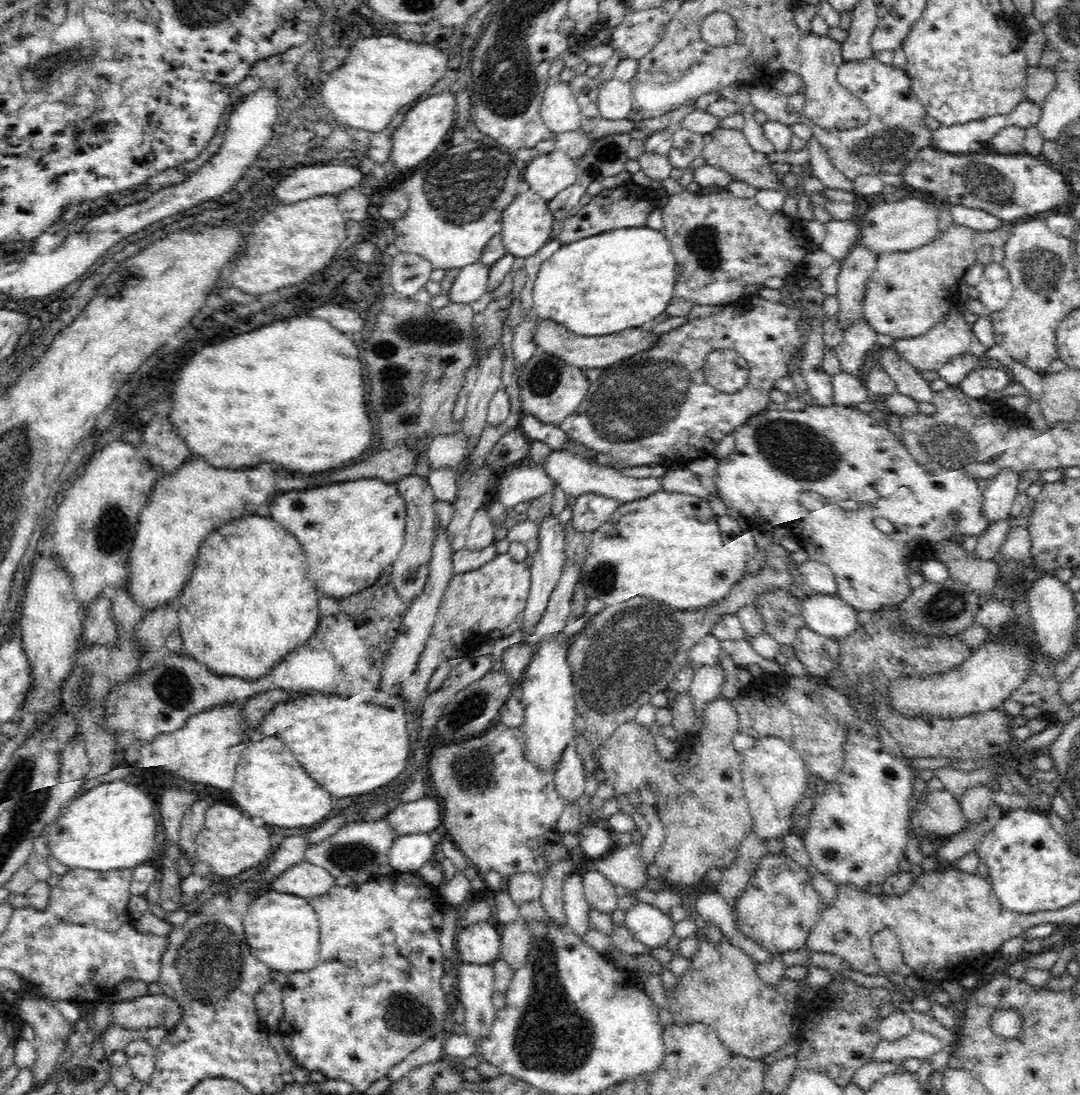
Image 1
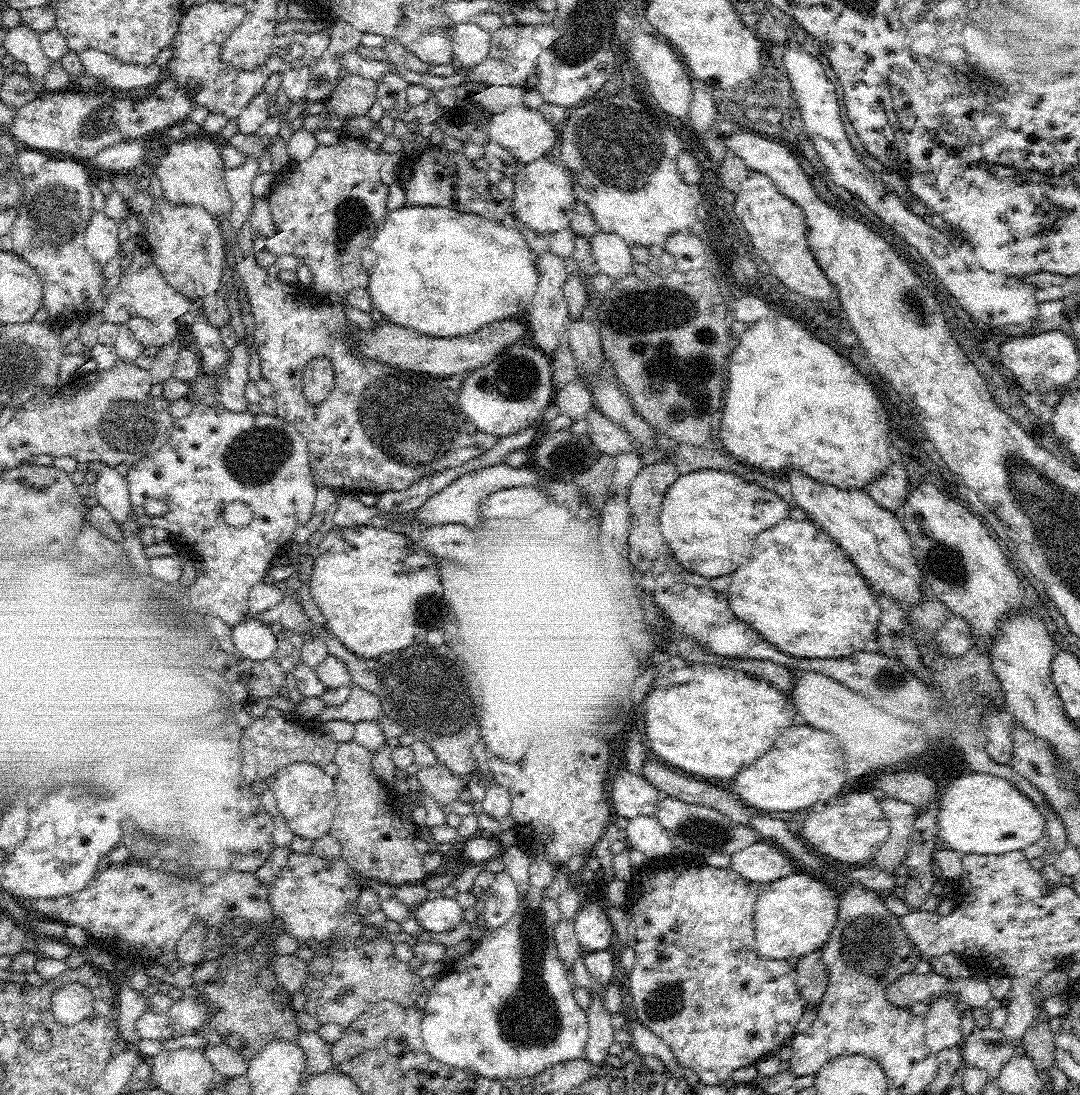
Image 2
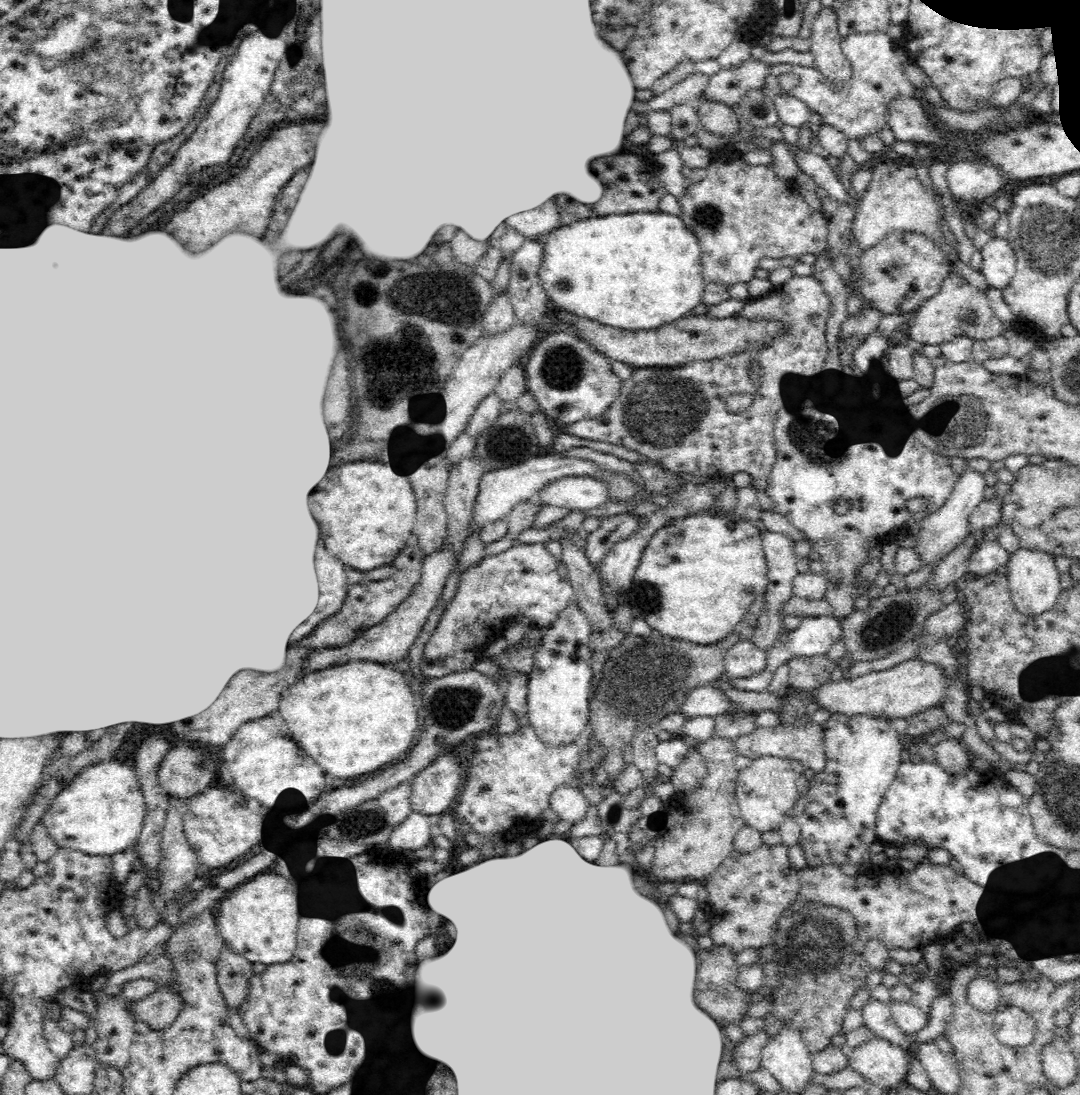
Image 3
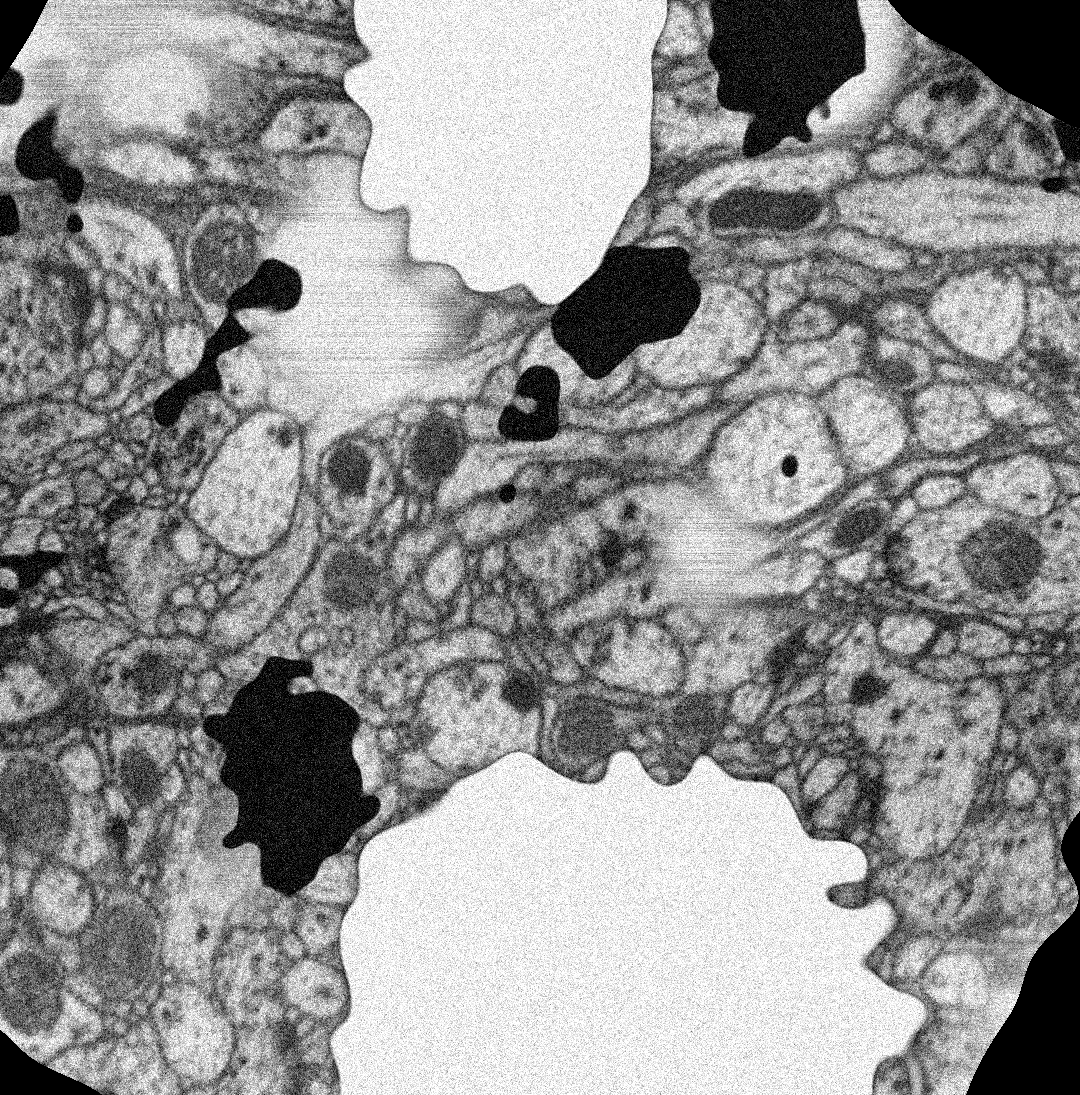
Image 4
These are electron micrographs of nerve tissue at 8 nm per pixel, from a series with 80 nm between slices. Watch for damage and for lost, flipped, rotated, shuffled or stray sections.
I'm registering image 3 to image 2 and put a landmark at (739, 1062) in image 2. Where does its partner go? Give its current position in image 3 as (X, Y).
(309, 1062)

